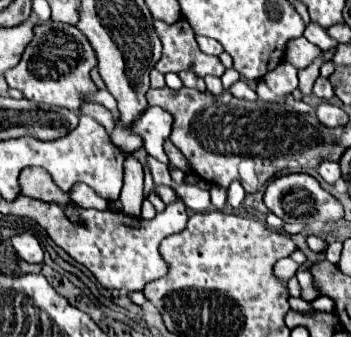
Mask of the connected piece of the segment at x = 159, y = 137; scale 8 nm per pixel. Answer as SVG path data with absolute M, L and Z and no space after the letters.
M150 106L150 108L146 108L146 112L138 120L138 124L134 124L134 130L142 132L146 152L164 164L166 164L166 154L164 154L162 144L168 140L170 132L172 132L172 122L174 122L174 118L170 112L158 108L158 106Z

